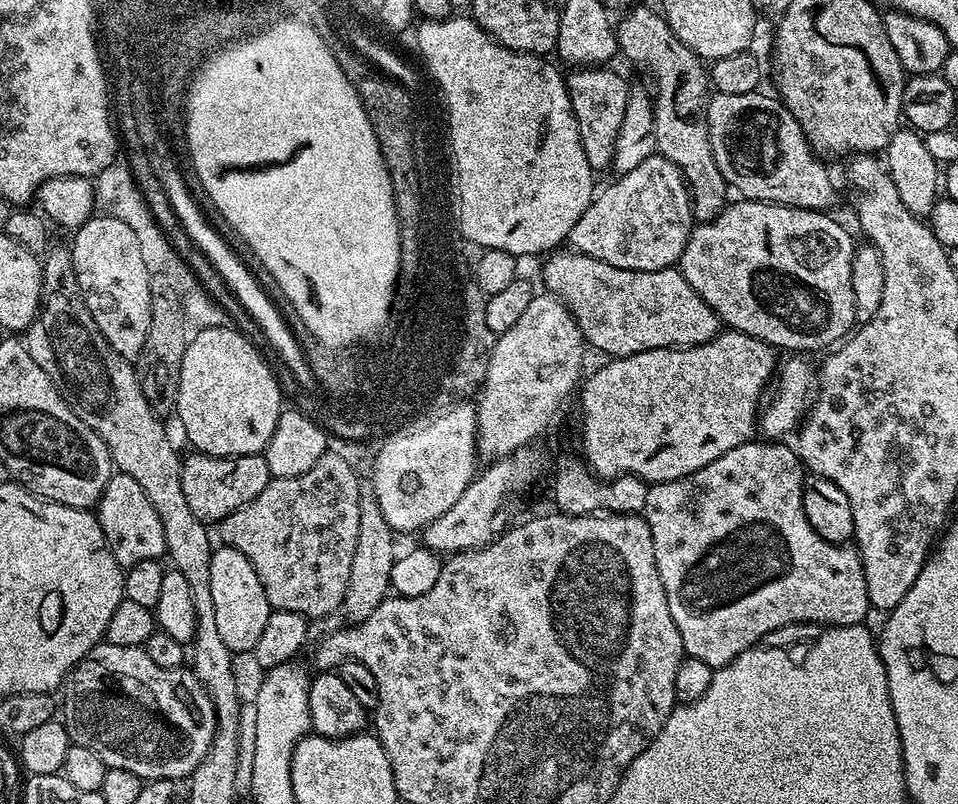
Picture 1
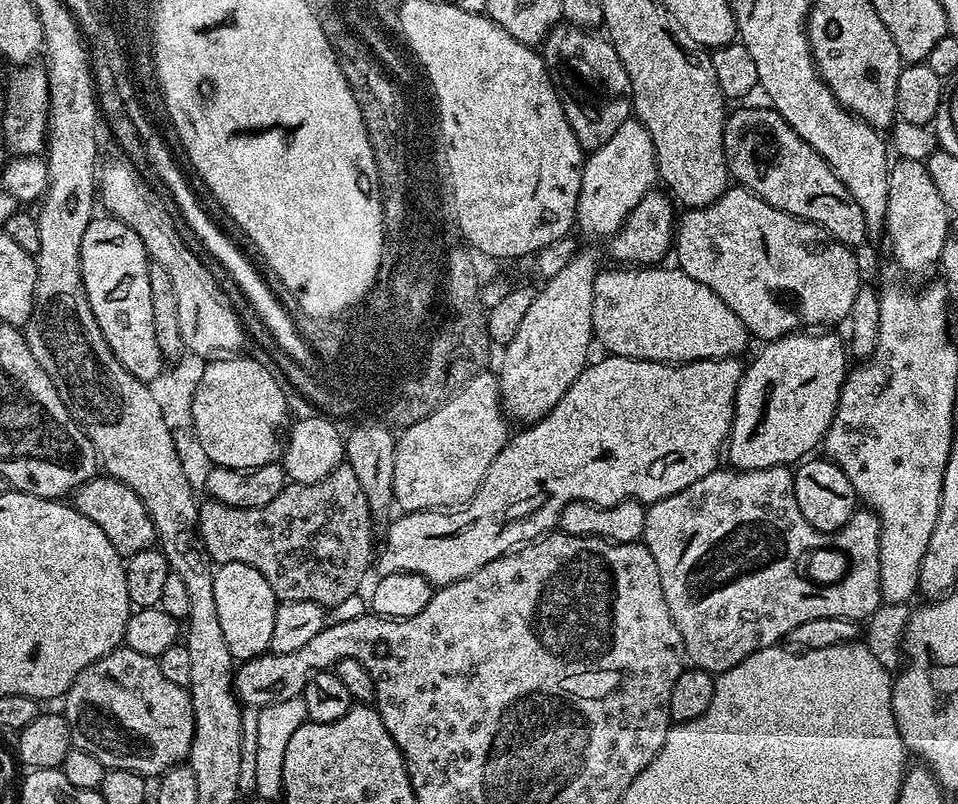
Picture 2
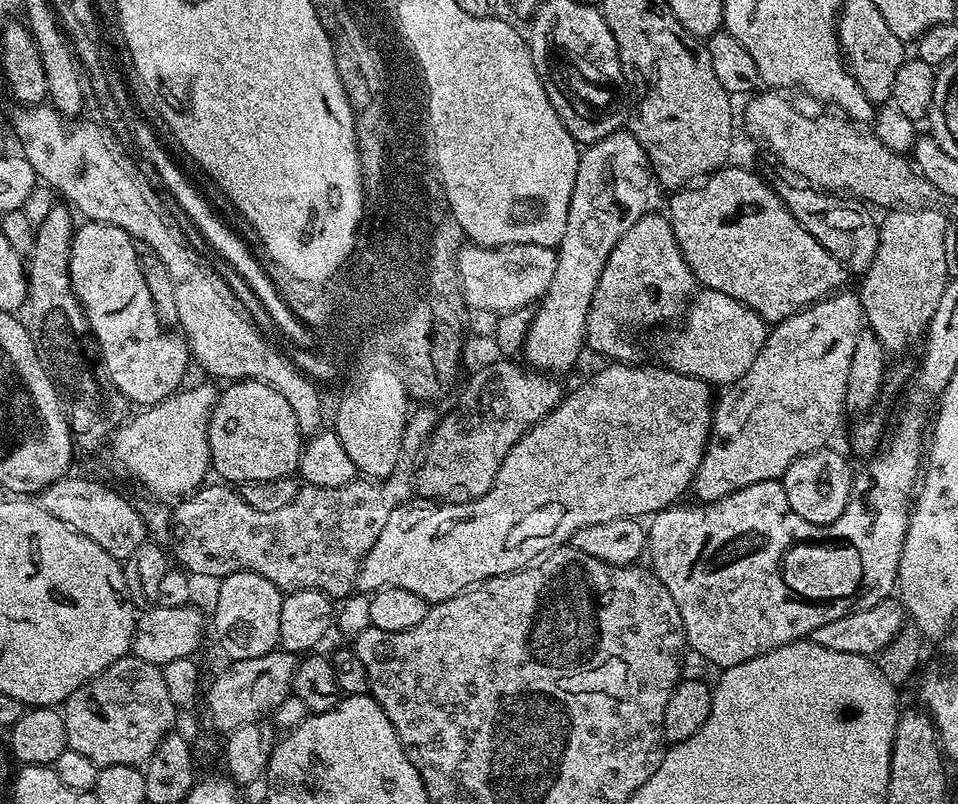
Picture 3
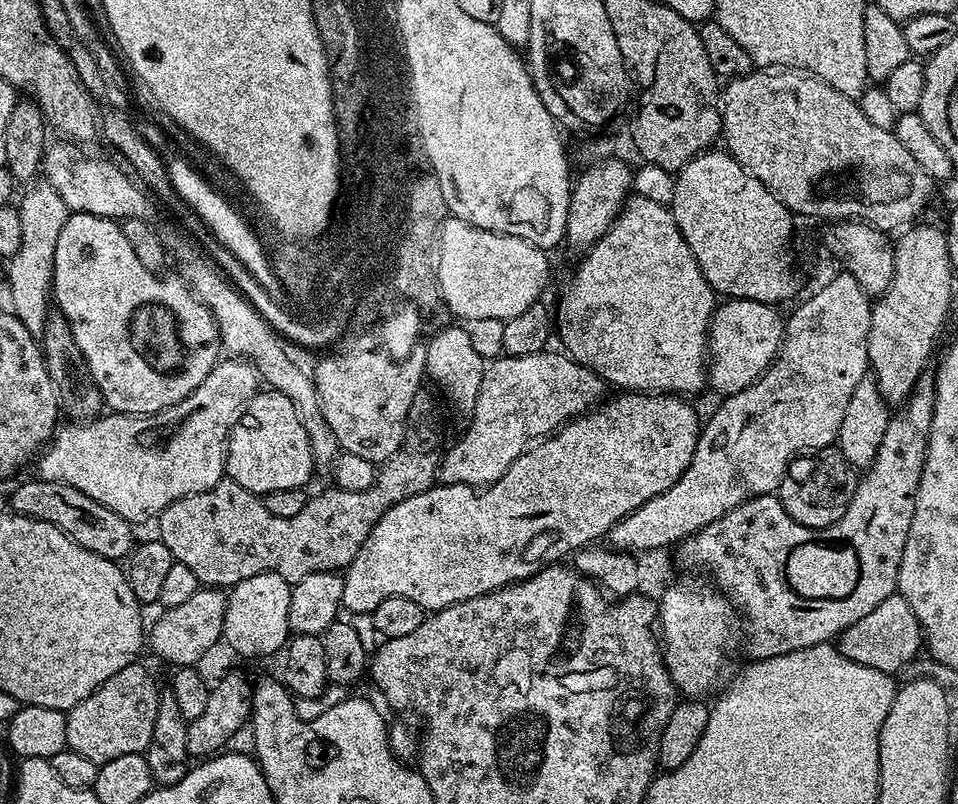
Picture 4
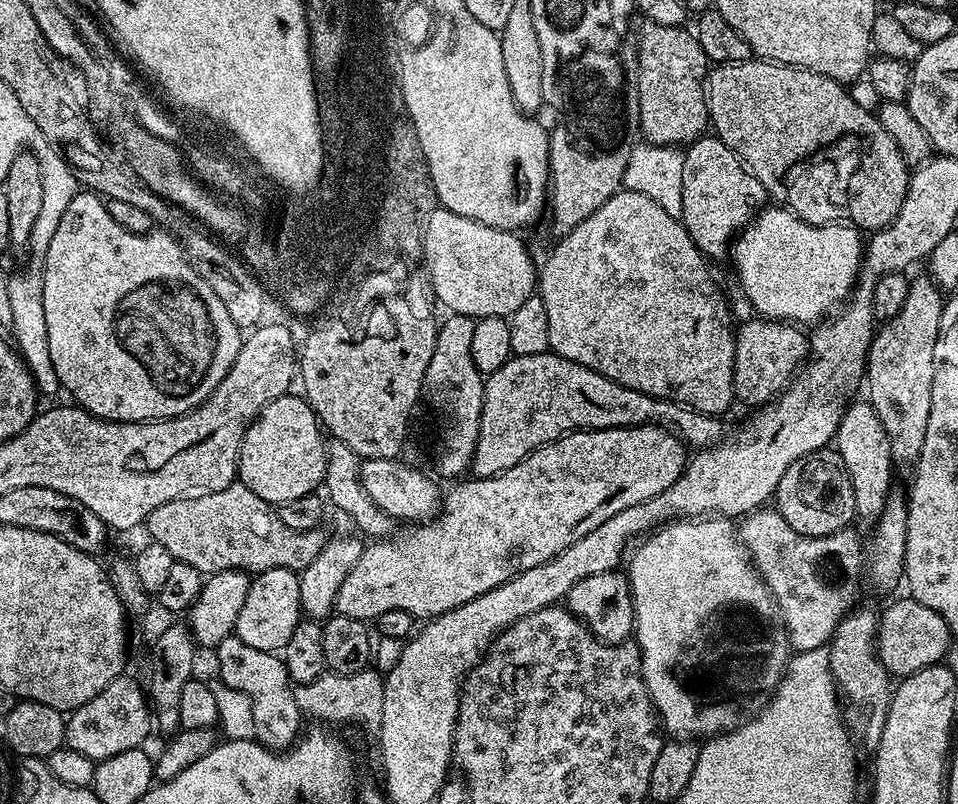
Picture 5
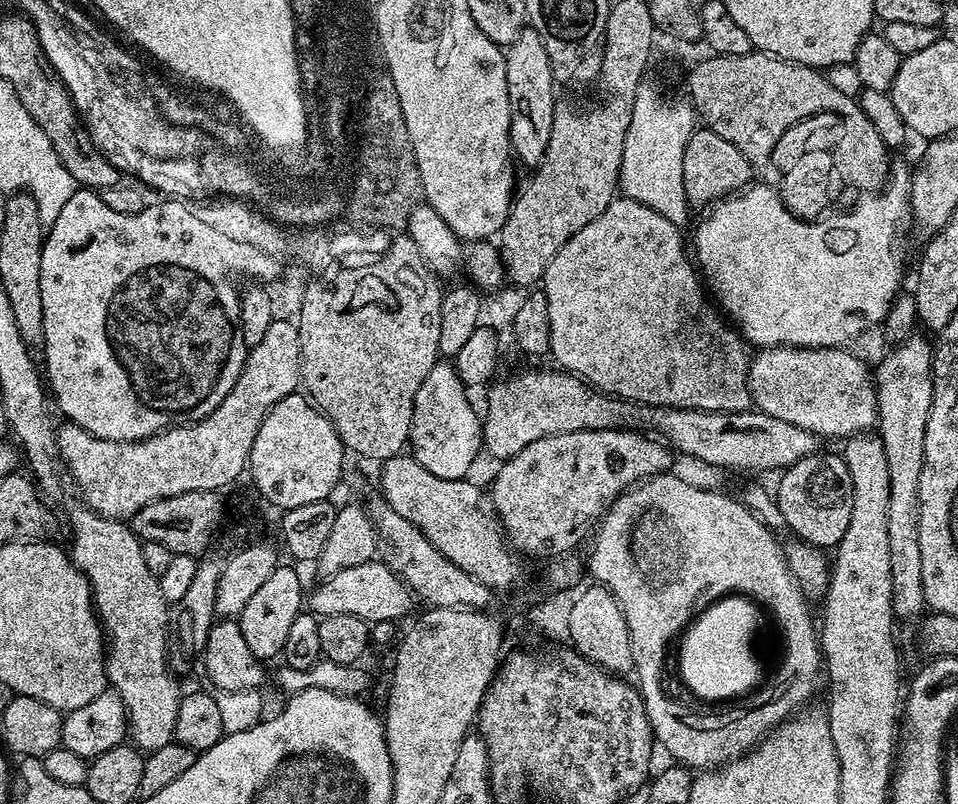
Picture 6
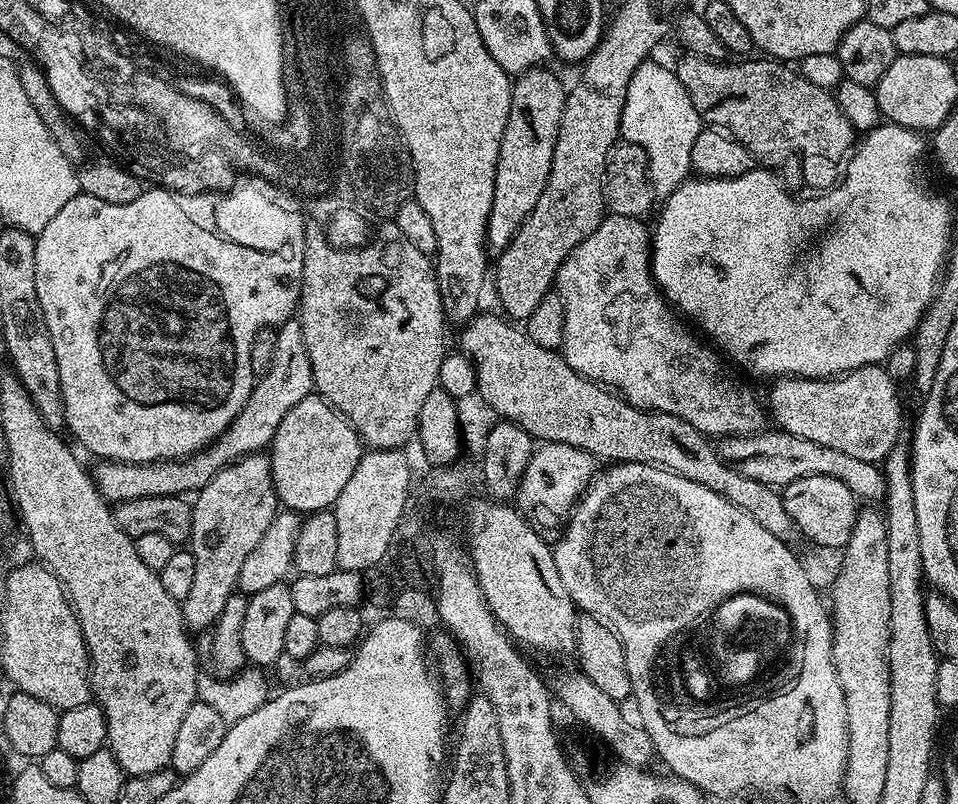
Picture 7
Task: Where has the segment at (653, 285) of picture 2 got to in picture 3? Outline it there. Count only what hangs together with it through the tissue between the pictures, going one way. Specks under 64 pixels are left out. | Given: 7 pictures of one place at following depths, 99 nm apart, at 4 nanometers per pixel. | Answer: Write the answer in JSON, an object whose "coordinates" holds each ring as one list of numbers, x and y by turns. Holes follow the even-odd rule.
{"coordinates":[[701,287,693,295,678,326,664,331,668,330,656,340,656,352,663,367,669,372,705,380,709,386,727,386,754,366,754,358,758,358,770,328,750,306,730,298,730,294]]}

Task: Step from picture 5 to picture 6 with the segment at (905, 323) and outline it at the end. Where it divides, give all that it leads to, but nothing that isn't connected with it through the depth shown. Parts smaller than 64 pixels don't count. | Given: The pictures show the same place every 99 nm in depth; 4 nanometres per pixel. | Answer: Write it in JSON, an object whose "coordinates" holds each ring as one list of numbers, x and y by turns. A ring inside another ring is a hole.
{"coordinates":[[913,334,904,343,895,345,884,356,880,365,875,365,876,418,878,435,886,450,886,466,890,470,890,507,888,508,888,541,890,542,890,590,892,591,892,615,897,621,912,620,920,611,925,611,924,587,922,586,922,550,918,543,920,521,920,479,926,458,926,422,932,405,932,358,933,345,928,345,927,335]]}

